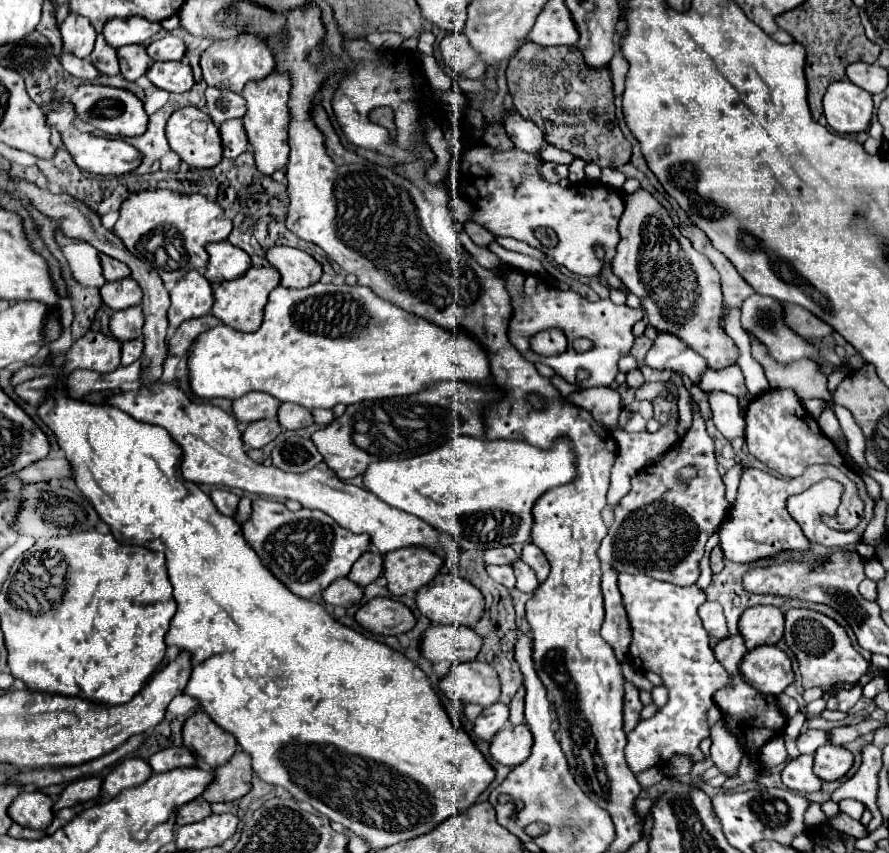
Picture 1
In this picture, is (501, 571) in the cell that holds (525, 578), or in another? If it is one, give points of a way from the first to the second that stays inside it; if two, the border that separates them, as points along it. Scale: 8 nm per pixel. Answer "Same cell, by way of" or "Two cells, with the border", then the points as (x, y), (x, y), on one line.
Two cells, with the border (512, 565), (512, 568), (514, 568), (514, 572), (516, 575), (515, 587)

